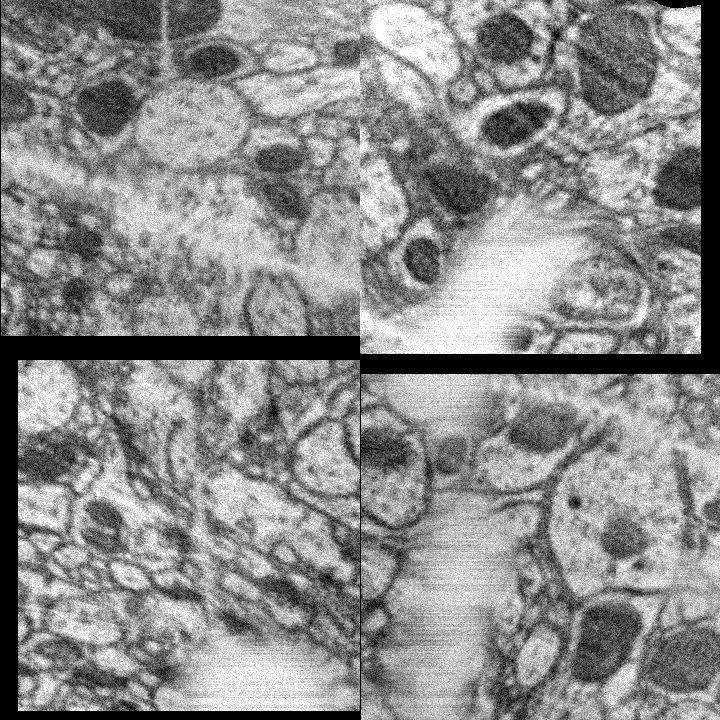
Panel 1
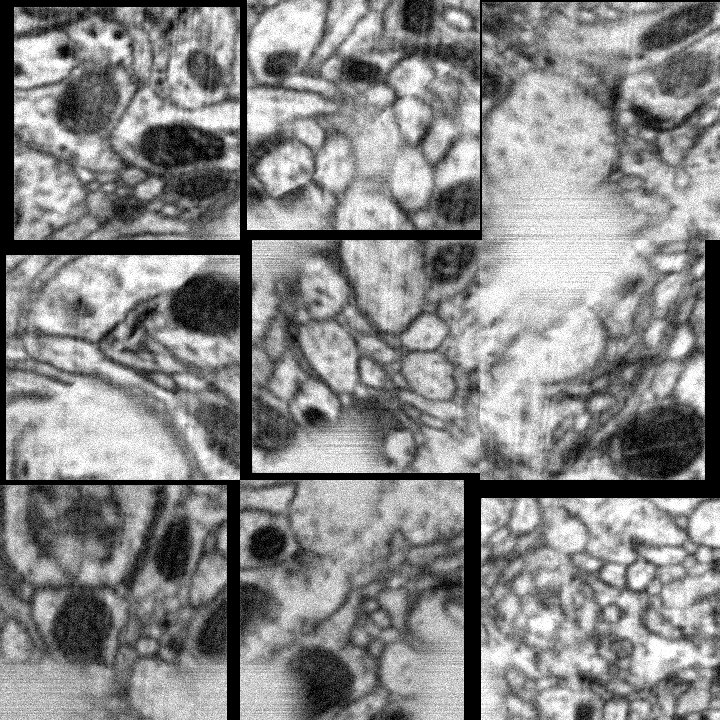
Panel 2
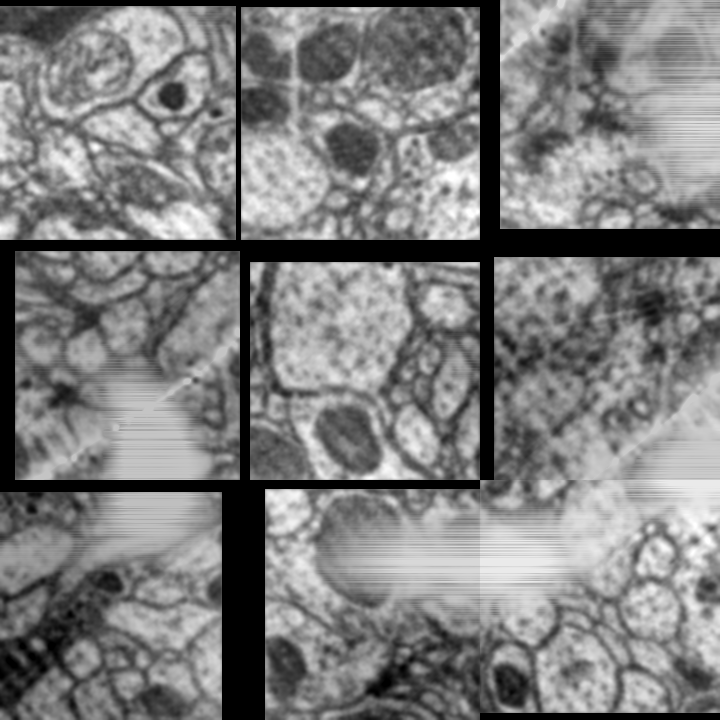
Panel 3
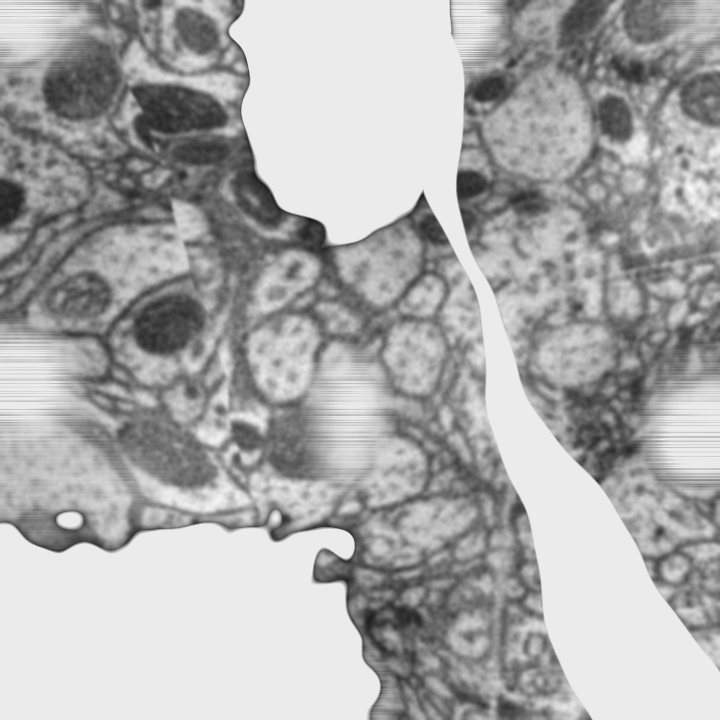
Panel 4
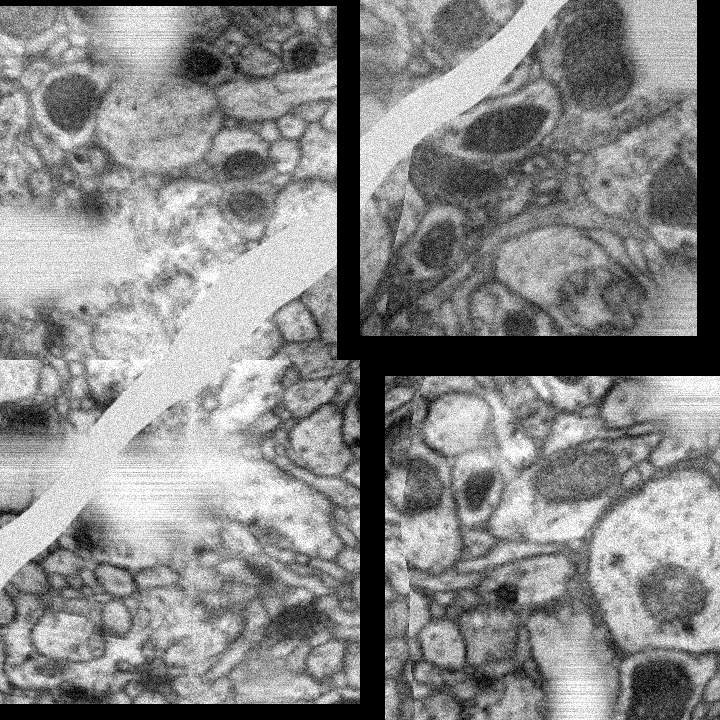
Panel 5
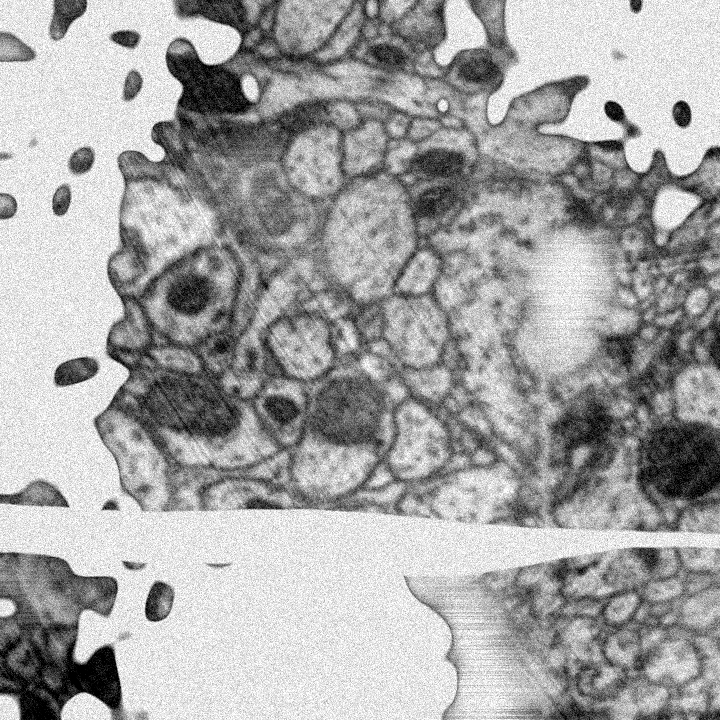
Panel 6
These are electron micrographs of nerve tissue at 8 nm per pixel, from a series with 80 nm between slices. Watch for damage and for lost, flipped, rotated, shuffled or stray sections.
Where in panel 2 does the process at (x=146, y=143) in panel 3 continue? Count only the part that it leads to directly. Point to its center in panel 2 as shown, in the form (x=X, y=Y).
(x=68, y=354)

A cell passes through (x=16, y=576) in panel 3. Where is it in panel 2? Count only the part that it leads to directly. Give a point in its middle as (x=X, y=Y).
(x=283, y=39)

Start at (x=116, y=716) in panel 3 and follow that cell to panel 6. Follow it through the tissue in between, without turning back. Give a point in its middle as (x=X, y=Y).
(x=363, y=146)

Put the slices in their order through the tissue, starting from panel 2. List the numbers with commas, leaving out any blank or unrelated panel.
2, 4, 6, 5, 1, 3

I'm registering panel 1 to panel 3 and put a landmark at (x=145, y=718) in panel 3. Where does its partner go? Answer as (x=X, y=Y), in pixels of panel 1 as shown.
(x=299, y=179)

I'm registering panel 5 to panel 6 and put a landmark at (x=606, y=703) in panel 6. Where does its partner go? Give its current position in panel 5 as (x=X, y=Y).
(x=131, y=676)

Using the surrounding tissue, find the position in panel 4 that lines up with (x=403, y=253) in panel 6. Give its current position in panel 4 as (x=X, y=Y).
(x=411, y=273)

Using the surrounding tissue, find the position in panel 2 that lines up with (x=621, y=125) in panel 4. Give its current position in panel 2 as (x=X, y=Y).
(x=644, y=159)

